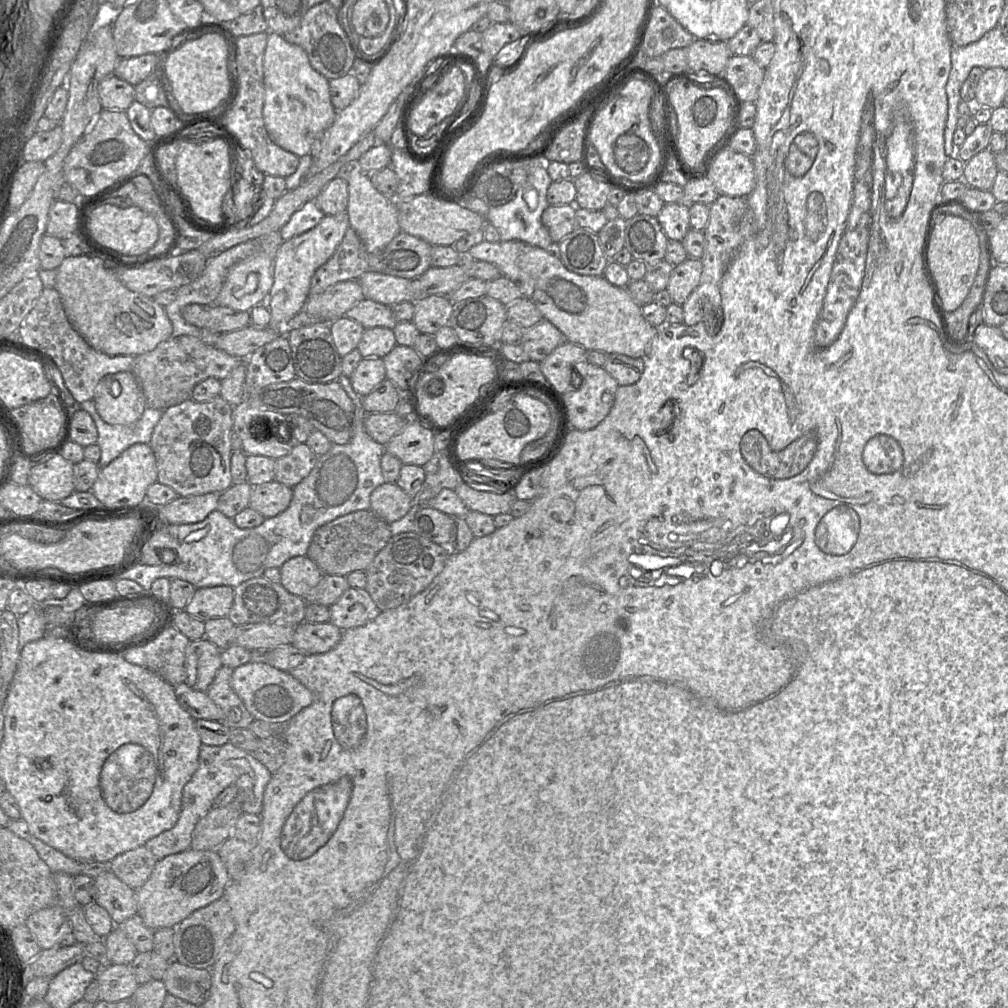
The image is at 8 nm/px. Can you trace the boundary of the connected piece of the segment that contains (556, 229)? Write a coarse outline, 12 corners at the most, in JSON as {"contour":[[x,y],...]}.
{"contour":[[574,204],[549,205],[541,220],[554,243],[577,226]]}

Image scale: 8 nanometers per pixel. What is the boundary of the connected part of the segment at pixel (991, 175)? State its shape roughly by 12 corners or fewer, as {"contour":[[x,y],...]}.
{"contour":[[985,149],[964,164],[968,187],[989,191],[998,171]]}

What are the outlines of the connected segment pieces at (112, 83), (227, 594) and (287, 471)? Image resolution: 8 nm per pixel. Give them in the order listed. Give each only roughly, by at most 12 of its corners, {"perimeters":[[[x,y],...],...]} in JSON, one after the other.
{"perimeters":[[[112,74],[100,82],[103,109],[126,111],[135,88]],[[197,588],[184,611],[206,622],[227,617],[234,588]],[[306,443],[275,460],[274,480],[293,488],[317,458]]]}

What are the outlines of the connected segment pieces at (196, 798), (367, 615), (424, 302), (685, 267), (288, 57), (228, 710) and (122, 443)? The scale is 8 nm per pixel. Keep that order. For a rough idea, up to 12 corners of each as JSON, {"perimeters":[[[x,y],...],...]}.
{"perimeters":[[[230,742],[201,744],[179,818],[144,845],[158,859],[190,848],[197,822],[229,785],[260,814],[272,773]],[[351,587],[329,606],[342,631],[381,612],[365,588]],[[430,295],[414,302],[412,322],[435,335],[450,325],[454,303]],[[699,259],[673,267],[666,290],[672,303],[682,304],[698,286]],[[267,32],[263,119],[299,157],[333,124],[329,80]],[[222,666],[206,690],[222,710],[221,723],[248,728],[255,719]],[[93,400],[80,407],[97,427],[100,469],[133,444],[149,444],[163,413],[146,407],[136,422],[111,425]]]}

